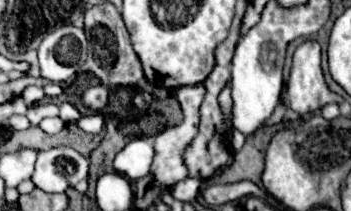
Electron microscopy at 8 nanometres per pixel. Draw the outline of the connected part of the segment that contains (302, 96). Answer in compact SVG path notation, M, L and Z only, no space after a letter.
M317 41L301 43L293 53L293 65L287 79L287 101L299 115L315 113L335 101L321 71L321 47Z

